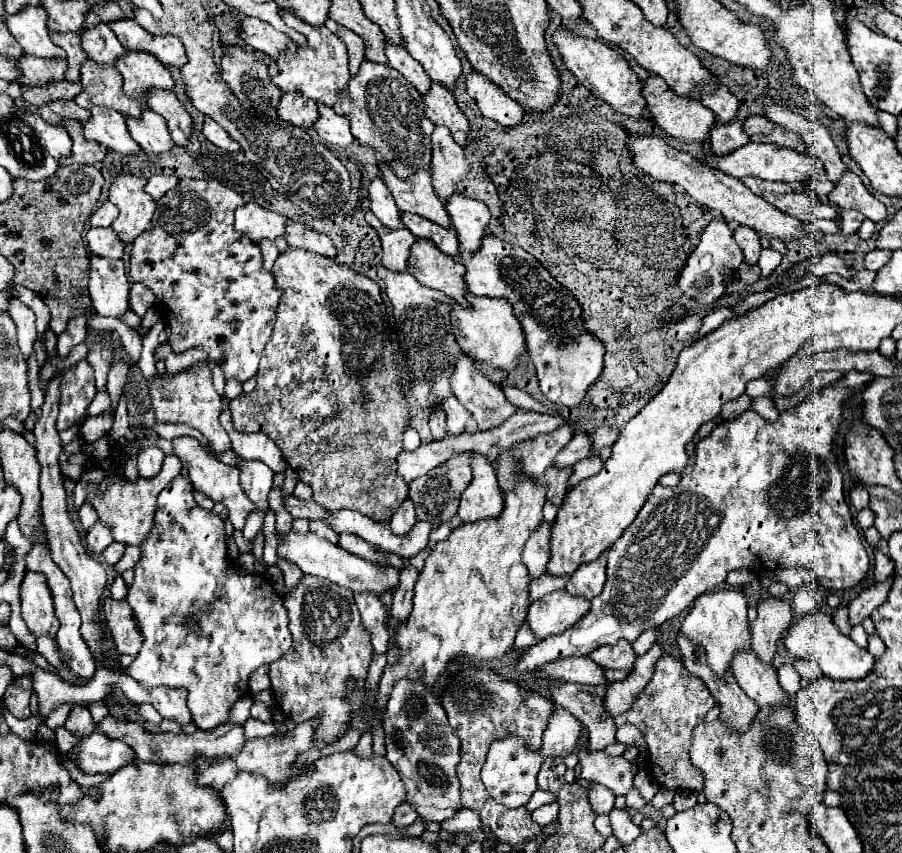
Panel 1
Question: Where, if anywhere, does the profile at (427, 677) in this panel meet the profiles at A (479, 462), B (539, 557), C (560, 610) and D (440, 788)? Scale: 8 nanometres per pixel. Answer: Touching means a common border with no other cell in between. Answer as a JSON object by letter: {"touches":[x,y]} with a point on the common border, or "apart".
{"A":{"touches":[487,518]},"B":{"touches":[523,550]},"C":{"touches":[527,613]},"D":{"touches":[393,688]}}

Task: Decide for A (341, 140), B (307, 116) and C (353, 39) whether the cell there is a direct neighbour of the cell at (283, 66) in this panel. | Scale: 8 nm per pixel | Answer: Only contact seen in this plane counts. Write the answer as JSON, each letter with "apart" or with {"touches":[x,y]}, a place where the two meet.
{"A":{"touches":[324,104]},"B":{"touches":[301,95]},"C":{"touches":[344,44]}}

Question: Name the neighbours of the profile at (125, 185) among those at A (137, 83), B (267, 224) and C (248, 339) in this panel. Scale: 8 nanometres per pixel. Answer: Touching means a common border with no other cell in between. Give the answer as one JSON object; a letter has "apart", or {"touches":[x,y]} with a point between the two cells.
{"A":"apart","B":"apart","C":{"touches":[151,223]}}

